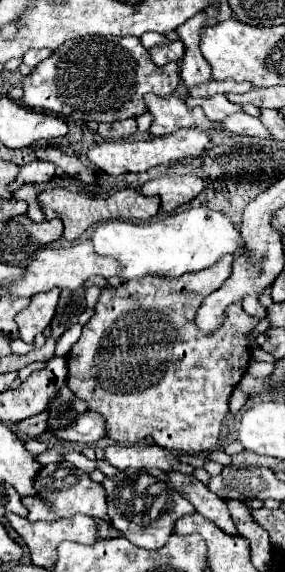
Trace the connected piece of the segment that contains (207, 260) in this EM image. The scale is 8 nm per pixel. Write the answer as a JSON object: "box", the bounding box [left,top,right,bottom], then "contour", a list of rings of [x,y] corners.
{"box":[90,205,242,283],"contour":[[[202,205],[170,215],[164,221],[150,221],[144,225],[118,219],[106,221],[94,229],[90,241],[98,255],[114,257],[120,263],[120,281],[124,283],[146,275],[180,277],[190,271],[206,269],[214,265],[222,255],[232,255],[242,245],[242,239],[238,237],[240,235],[236,227],[226,215]]]}

